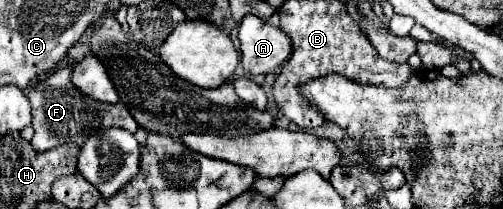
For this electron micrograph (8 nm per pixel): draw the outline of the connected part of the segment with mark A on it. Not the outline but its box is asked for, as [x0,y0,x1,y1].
[238,17,290,75]

